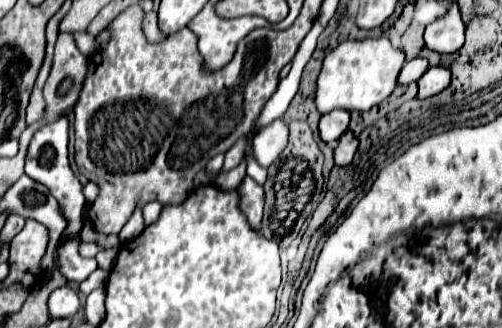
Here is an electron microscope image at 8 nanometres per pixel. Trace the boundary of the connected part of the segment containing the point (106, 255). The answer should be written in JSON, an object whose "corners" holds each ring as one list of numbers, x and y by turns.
{"corners":[[118,247,114,249,102,249,98,255,96,255,96,261,98,261,98,267,104,269,104,271,110,271,112,265,114,265,114,259,118,255]]}

